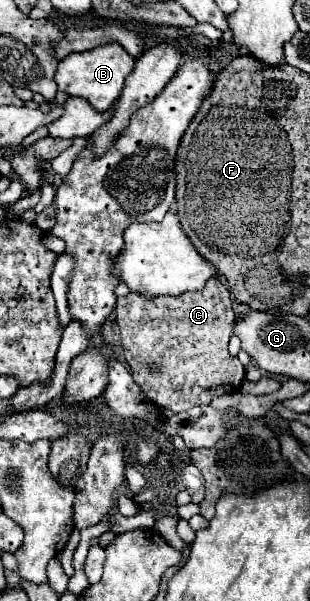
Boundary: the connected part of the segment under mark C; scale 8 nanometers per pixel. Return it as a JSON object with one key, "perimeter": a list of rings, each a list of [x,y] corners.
{"perimeter":[[[210,278],[204,290],[184,292],[180,296],[158,296],[152,300],[130,292],[116,300],[114,312],[120,328],[120,346],[124,350],[124,362],[130,366],[134,382],[158,408],[190,410],[194,406],[210,404],[214,396],[236,392],[240,388],[244,380],[244,366],[238,358],[232,358],[228,354],[228,340],[236,322],[236,314],[232,310],[230,292],[218,278]]]}

